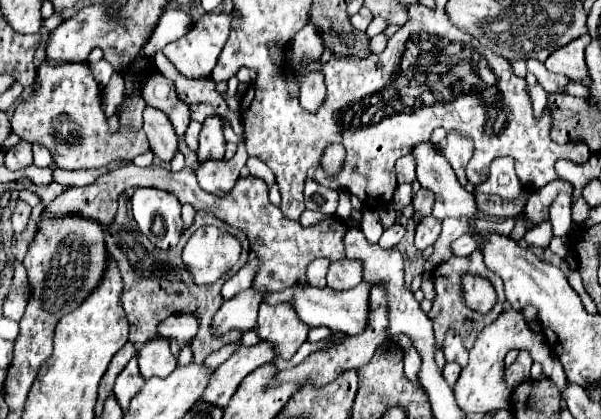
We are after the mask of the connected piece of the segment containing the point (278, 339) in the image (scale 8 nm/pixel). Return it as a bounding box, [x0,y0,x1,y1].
[257,303,309,359]

